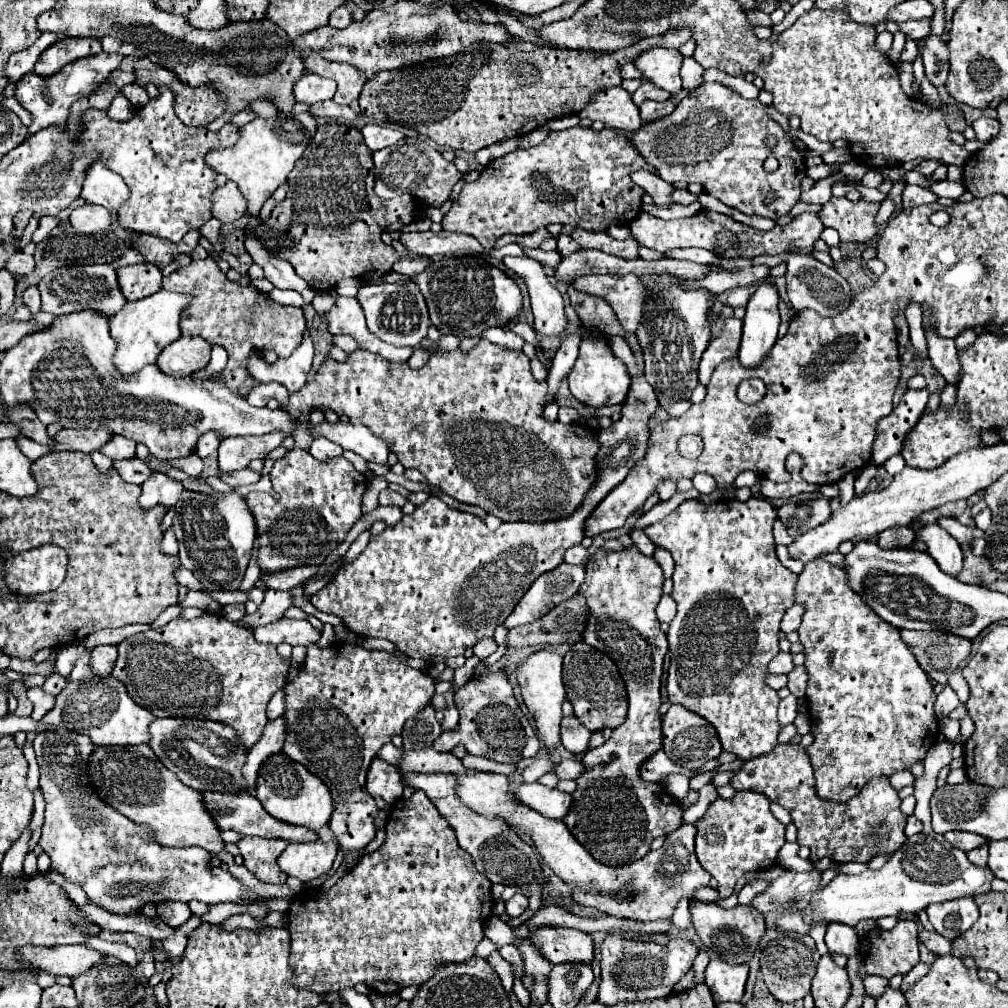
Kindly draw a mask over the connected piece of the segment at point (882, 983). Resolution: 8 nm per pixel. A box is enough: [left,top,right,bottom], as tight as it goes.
[863,976,889,998]

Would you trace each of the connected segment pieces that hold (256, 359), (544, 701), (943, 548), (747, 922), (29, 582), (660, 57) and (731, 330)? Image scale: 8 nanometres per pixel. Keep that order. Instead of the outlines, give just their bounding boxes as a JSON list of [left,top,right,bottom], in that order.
[[247,336,313,392],[517,650,567,752],[917,522,963,576],[691,902,765,964],[3,546,67,596],[633,48,683,96],[699,318,741,386]]

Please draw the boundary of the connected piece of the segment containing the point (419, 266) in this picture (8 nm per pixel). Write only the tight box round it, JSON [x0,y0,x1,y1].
[393,258,425,278]

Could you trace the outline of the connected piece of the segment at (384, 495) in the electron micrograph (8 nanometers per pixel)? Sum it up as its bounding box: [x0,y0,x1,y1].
[379,488,407,506]

